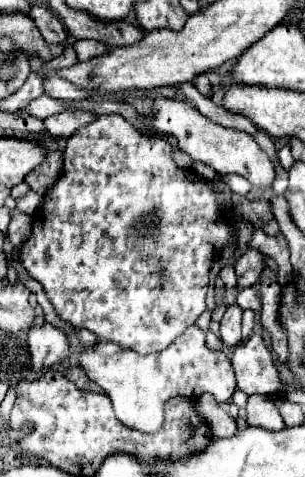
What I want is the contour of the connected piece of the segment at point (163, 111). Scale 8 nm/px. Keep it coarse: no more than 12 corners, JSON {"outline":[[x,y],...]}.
{"outline":[[156,97],[148,119],[216,173],[270,187],[276,173],[250,133],[190,103]]}

